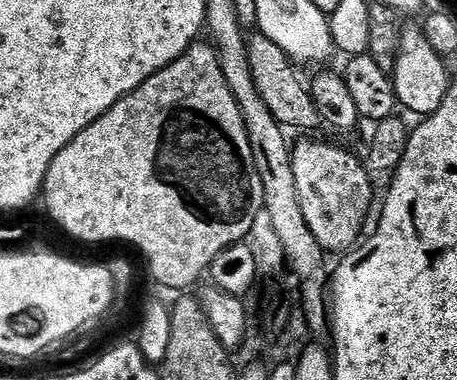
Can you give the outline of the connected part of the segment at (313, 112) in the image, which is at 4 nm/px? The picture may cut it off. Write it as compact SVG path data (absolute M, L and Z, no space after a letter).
M260 32L252 33L247 41L250 69L253 73L254 86L265 101L265 106L284 129L315 130L322 125L315 100L310 89L301 82L291 58L268 36Z

